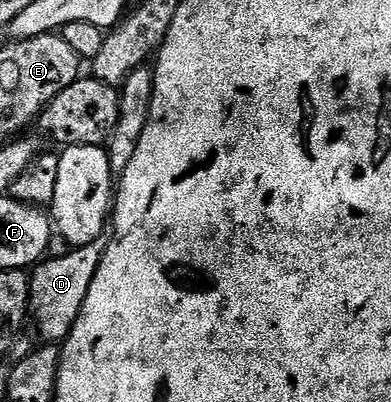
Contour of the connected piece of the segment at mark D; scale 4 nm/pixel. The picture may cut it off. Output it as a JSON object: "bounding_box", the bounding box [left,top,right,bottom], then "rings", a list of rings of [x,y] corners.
{"bounding_box":[30,236,109,342],"rings":[[[99,236],[84,247],[71,249],[64,256],[45,259],[31,269],[32,301],[30,303],[30,320],[36,323],[36,332],[44,342],[62,342],[70,334],[74,322],[84,311],[86,294],[90,282],[104,257],[109,237]]]}

